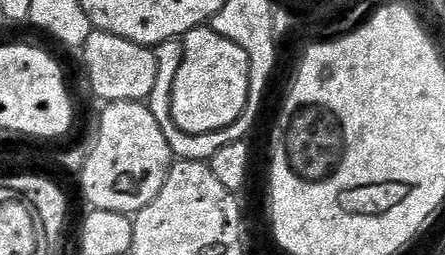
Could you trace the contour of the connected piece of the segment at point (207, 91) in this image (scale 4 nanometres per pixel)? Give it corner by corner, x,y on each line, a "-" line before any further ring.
199,26
189,31
181,39
180,60
174,83
169,108
173,121
186,134
209,134
221,130
240,117
248,101
248,89
251,86
251,60
243,47
225,39
212,26

